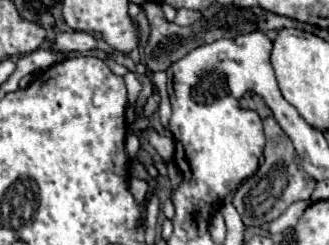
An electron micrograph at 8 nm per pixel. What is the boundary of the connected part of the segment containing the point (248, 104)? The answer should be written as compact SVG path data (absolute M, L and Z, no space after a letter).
M247 92L247 94L239 100L239 106L241 106L243 110L255 110L261 120L265 120L265 118L271 114L271 110L265 106L265 102L263 102L257 94L253 94L253 92Z

